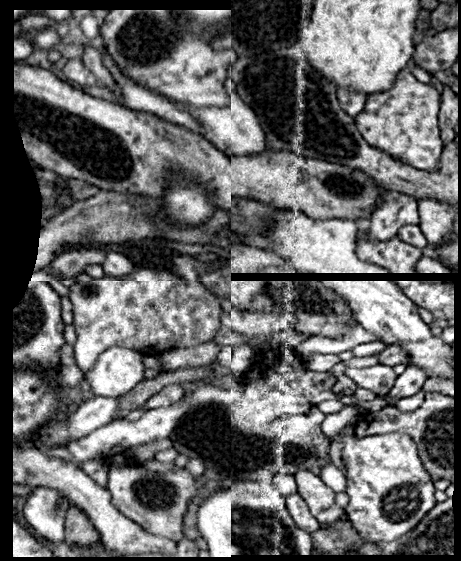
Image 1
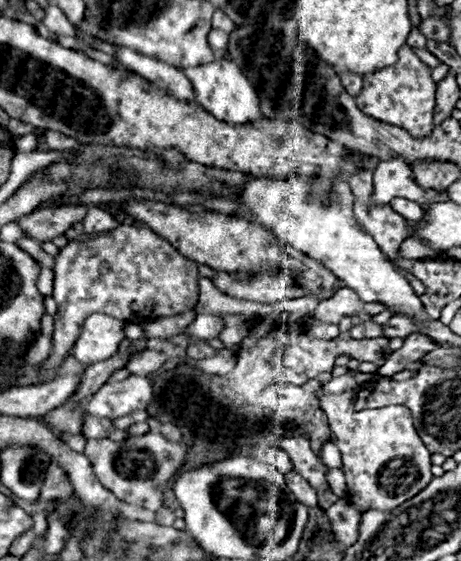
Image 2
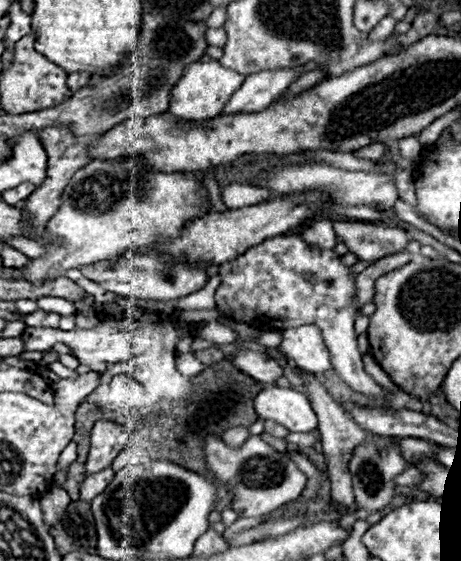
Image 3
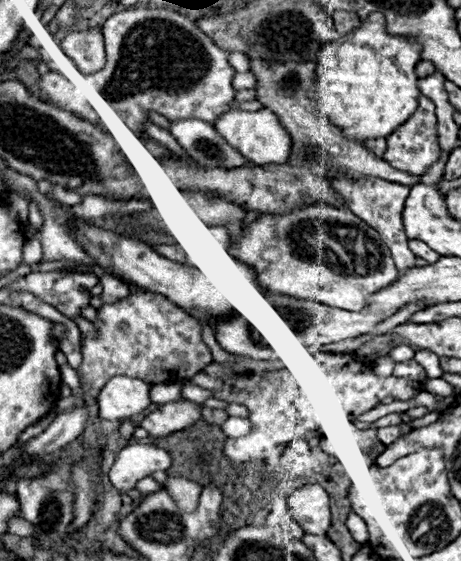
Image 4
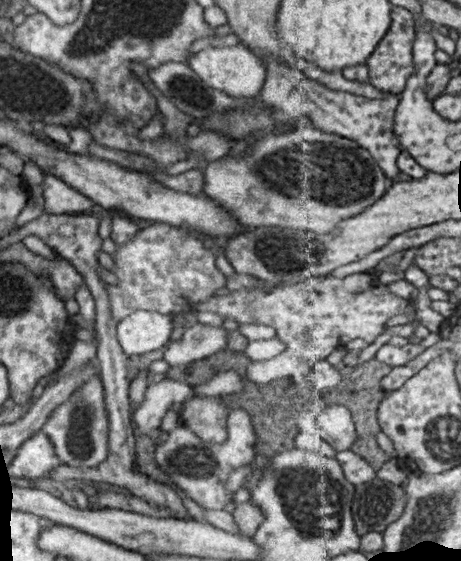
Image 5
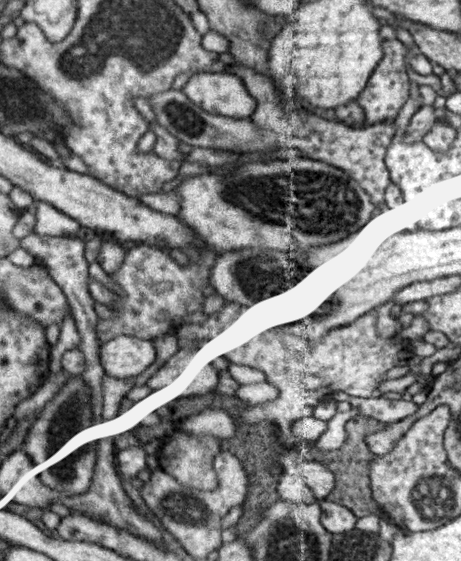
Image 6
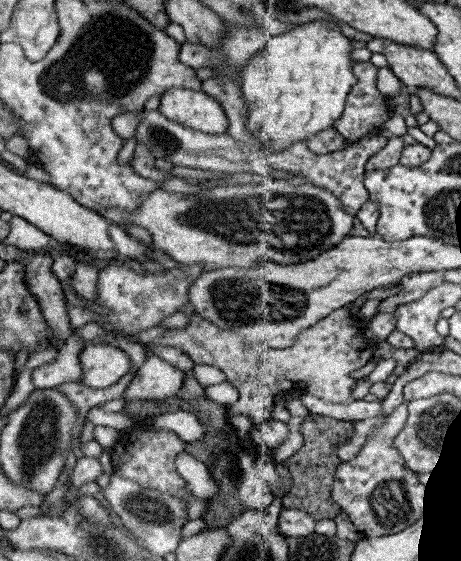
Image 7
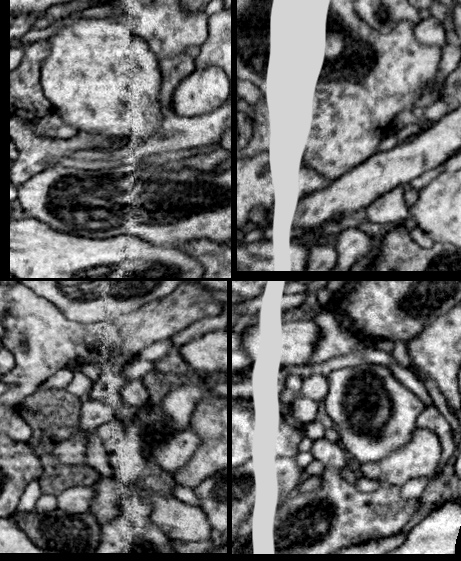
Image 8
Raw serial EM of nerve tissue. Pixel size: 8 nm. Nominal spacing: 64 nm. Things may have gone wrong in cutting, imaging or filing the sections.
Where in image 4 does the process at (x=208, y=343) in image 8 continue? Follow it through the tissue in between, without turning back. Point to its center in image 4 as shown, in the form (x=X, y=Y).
(x=175, y=417)

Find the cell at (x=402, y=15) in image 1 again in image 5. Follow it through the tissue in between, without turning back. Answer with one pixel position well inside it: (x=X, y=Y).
(x=335, y=13)

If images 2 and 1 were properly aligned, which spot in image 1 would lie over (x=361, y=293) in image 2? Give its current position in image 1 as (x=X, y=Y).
(x=363, y=320)

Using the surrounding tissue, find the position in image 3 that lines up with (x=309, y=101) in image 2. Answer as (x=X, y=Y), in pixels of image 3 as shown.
(x=120, y=95)

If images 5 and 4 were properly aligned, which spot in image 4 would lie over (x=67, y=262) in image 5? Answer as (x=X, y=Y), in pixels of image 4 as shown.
(x=61, y=318)

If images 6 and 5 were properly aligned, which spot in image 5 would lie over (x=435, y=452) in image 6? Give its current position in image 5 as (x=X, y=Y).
(x=448, y=394)

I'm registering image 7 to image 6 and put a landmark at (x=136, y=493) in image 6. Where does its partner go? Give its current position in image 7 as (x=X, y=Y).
(x=95, y=492)

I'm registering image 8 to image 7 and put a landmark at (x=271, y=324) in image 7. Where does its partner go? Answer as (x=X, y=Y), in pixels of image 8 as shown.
(x=96, y=298)

